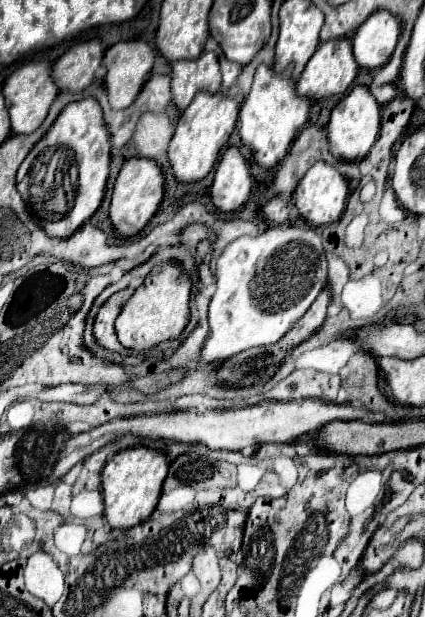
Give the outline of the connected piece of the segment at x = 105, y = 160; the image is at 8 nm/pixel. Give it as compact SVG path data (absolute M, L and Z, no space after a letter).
M87 97L83 101L69 103L57 117L55 125L47 131L47 135L25 157L17 173L17 189L25 199L31 219L47 235L55 239L67 239L77 231L77 227L83 227L91 219L91 215L99 209L109 179L109 161L111 161L109 149L111 149L111 141L109 141L107 125L103 121L103 111L95 99Z

